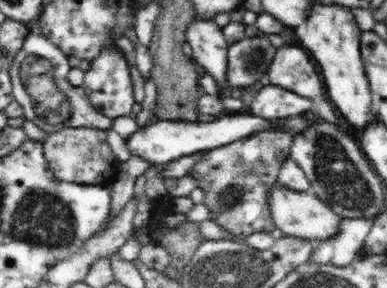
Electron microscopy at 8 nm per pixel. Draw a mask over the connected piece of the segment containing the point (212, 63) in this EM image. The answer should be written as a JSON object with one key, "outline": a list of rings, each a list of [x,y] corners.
{"outline":[[[193,19],[187,26],[185,37],[193,50],[192,60],[216,79],[216,83],[222,87],[220,96],[228,96],[232,89],[227,70],[230,44],[223,30],[212,20]]]}

